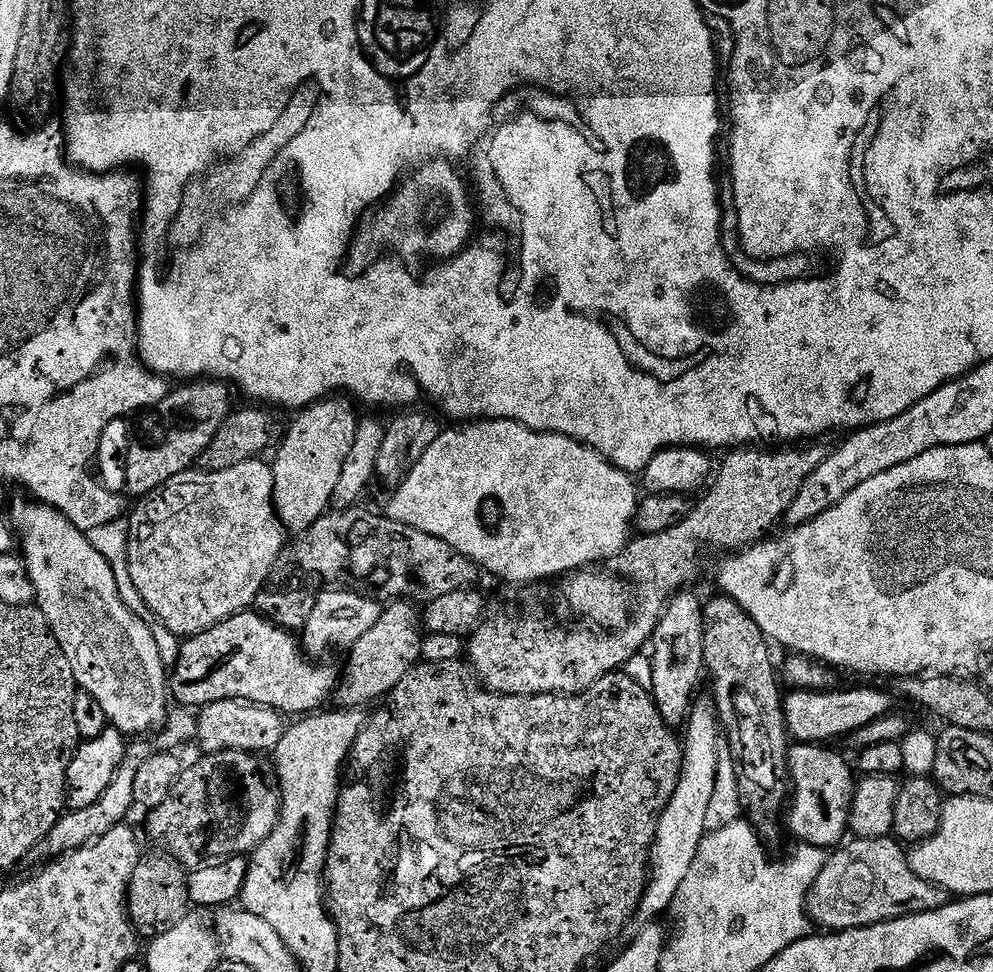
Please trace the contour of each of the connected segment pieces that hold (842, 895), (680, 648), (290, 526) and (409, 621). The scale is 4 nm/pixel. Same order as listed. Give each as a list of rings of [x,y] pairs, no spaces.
[[[888,836],[877,840],[852,838],[829,855],[822,874],[808,891],[808,919],[813,925],[821,924],[824,930],[865,928],[911,912],[938,910],[949,903],[950,894],[945,888],[914,874],[901,841]]]
[[[681,590],[669,600],[664,617],[660,619],[660,624],[654,630],[650,641],[650,659],[652,662],[650,685],[652,701],[658,706],[658,714],[662,714],[668,727],[673,730],[679,729],[687,721],[688,714],[694,707],[700,675],[703,677],[706,672],[704,667],[704,604],[692,593],[692,590]]]
[[[333,394],[297,411],[296,421],[289,428],[287,425],[275,449],[276,461],[271,461],[270,467],[274,474],[276,513],[289,533],[310,530],[310,526],[314,526],[314,522],[329,511],[334,486],[338,486],[342,466],[354,447],[358,419],[355,407],[357,405],[351,399]]]
[[[400,598],[397,599],[395,602],[389,603],[392,604],[383,609],[380,613],[380,617],[378,618],[378,622],[374,622],[374,627],[370,629],[367,634],[362,634],[362,638],[358,638],[358,642],[354,645],[352,645],[350,651],[347,653],[348,656],[348,665],[345,666],[344,672],[342,668],[342,675],[339,677],[338,683],[336,685],[336,691],[334,693],[334,700],[335,703],[340,703],[337,705],[343,706],[344,708],[358,708],[358,709],[363,709],[365,707],[364,704],[372,704],[375,705],[377,701],[379,701],[381,698],[386,698],[389,696],[389,694],[392,693],[394,690],[394,686],[398,686],[398,682],[402,682],[402,678],[406,678],[406,674],[410,674],[410,670],[414,665],[421,663],[423,654],[424,654],[424,636],[422,635],[422,612],[421,609],[418,607],[417,609],[415,608],[414,605],[415,603],[409,602],[407,599]]]

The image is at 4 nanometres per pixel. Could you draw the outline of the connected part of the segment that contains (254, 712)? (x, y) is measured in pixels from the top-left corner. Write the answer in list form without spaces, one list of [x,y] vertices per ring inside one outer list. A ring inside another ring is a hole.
[[[223,700],[207,704],[196,716],[196,740],[205,753],[242,750],[253,754],[271,753],[282,742],[286,720],[275,708],[250,704],[247,700]]]

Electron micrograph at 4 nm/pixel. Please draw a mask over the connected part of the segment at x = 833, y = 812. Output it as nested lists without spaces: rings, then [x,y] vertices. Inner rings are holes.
[[[797,743],[789,751],[790,811],[786,824],[792,827],[800,844],[832,850],[849,835],[852,795],[856,793],[857,781],[852,780],[853,765],[848,765],[838,753],[828,748],[831,747]]]

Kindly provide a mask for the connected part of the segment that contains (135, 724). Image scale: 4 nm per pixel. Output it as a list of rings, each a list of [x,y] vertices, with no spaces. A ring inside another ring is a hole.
[[[32,498],[27,499],[13,502],[10,520],[18,537],[19,547],[24,547],[22,555],[34,582],[35,603],[44,613],[48,625],[52,627],[52,633],[62,646],[76,675],[77,685],[98,698],[102,710],[106,710],[109,725],[124,733],[125,737],[140,738],[163,729],[170,711],[170,676],[158,652],[151,627],[147,623],[144,625],[140,621],[141,617],[124,604],[119,596],[115,570],[90,544],[87,535],[79,532],[55,508]]]

